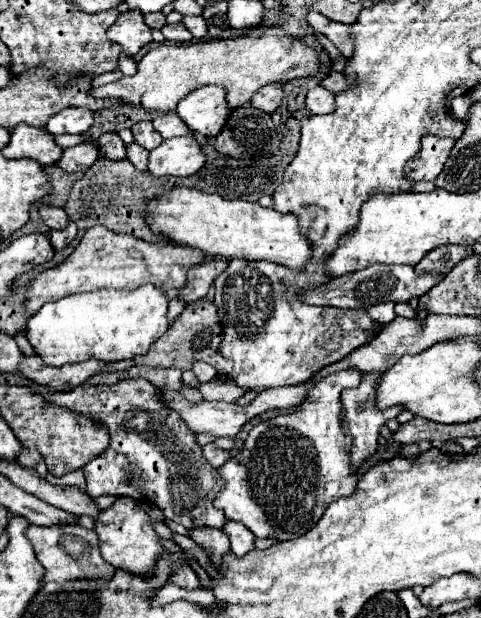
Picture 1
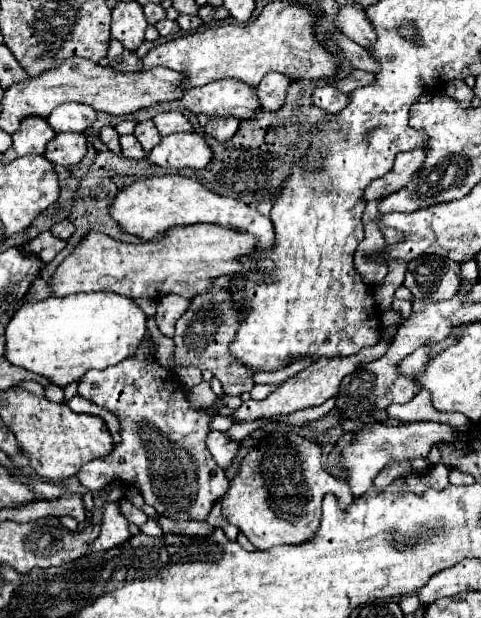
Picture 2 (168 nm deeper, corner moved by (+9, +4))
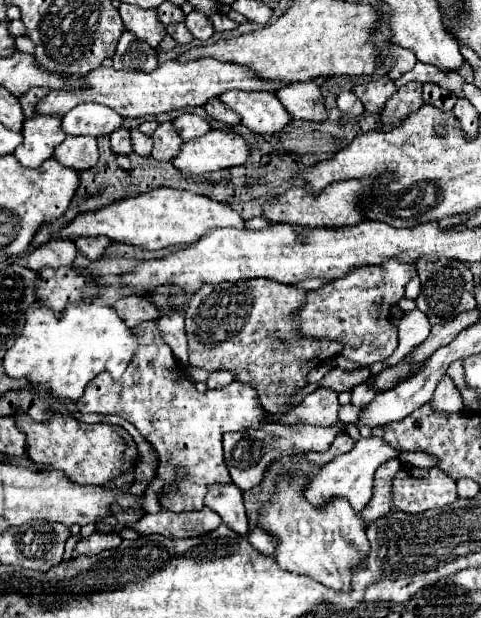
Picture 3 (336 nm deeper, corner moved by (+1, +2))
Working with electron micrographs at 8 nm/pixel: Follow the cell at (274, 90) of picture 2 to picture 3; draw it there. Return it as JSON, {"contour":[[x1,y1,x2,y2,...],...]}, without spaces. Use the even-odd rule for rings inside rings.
{"contour":[[315,80,305,82,289,82,275,90,275,96,285,106,291,118,301,120,321,120,325,118,327,110,323,106,323,96,319,84]]}

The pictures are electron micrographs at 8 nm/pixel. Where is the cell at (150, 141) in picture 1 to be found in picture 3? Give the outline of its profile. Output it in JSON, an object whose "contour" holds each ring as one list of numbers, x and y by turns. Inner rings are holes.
{"contour":[[163,122,159,124,159,128,153,132,153,150,151,150,151,158,153,160,171,160,177,152,179,152,179,146,181,146,181,138,179,134,175,132,173,124,171,122]]}

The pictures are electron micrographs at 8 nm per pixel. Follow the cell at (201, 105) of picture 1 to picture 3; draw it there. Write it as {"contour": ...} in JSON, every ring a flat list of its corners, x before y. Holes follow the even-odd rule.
{"contour":[[227,90,219,94,219,100,239,114,241,124,245,124,255,134,279,132,291,116,283,108,283,104,275,98,275,94,259,90,259,92,245,92,245,90]]}

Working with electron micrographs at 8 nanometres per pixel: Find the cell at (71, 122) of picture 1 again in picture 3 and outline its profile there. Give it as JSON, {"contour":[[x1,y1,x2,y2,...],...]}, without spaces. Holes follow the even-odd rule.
{"contour":[[79,104,63,116,61,128,71,136,105,136,121,126,121,116,103,104]]}

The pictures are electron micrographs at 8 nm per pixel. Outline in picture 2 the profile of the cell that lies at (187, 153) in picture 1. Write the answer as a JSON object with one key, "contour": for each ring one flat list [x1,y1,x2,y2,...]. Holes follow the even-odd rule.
{"contour":[[179,132,163,138,147,158,163,168,201,170,211,160,211,148,197,132]]}

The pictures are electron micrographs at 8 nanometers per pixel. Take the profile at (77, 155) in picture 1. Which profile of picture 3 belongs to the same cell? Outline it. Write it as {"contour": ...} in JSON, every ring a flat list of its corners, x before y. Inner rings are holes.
{"contour":[[67,136,55,148,53,158,59,160,63,166,73,168,77,172,93,168,99,160,97,142,95,142,95,138,87,138,87,136]]}

